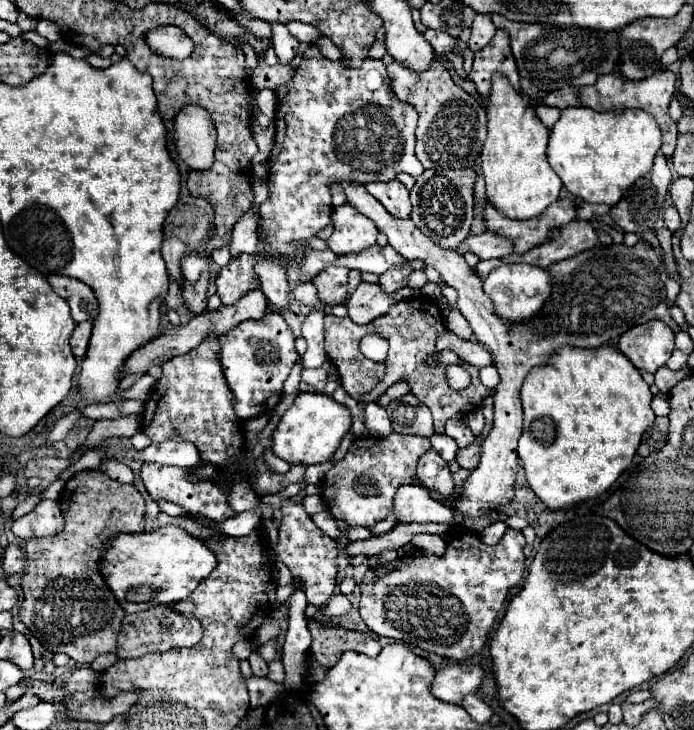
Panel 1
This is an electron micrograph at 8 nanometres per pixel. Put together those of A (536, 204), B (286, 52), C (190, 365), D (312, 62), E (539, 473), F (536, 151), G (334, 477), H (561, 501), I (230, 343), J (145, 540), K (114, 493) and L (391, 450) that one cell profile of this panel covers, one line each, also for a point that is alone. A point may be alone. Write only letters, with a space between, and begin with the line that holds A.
A F
B
C
D
E H
G L
I
J
K

